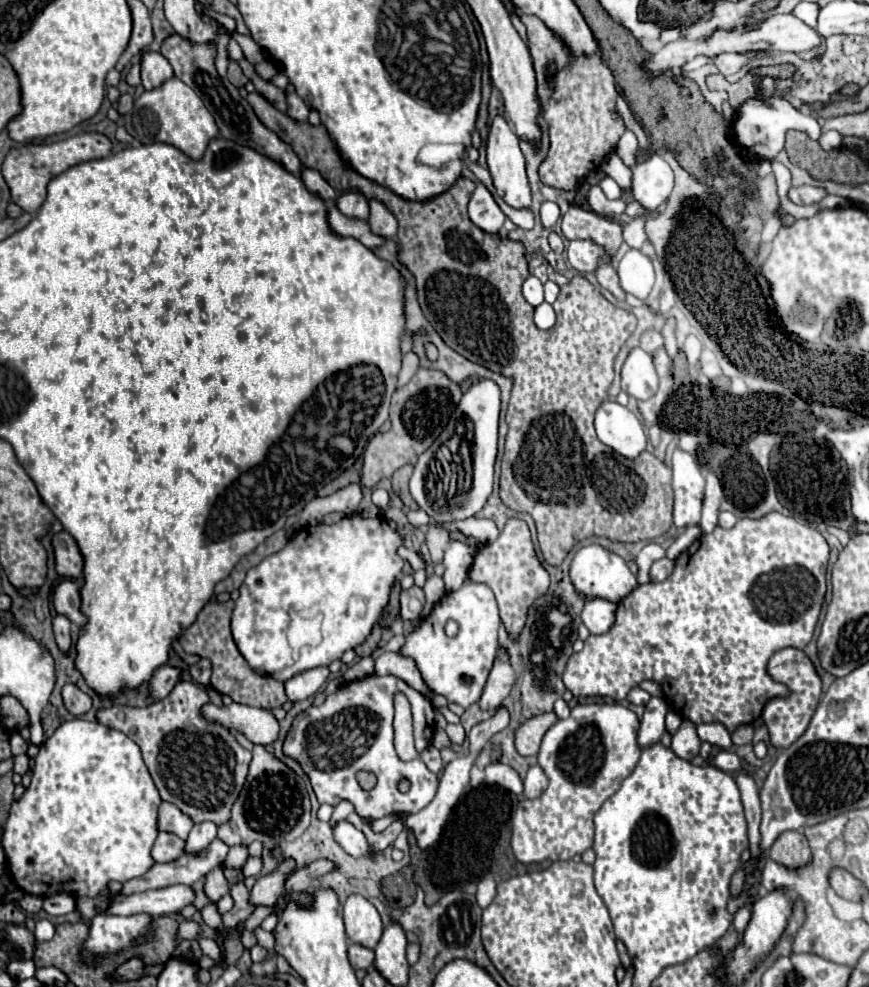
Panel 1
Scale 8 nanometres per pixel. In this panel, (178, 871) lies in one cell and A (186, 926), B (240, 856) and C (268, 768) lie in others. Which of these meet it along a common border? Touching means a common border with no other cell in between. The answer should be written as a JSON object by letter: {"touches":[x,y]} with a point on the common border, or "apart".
{"A":"apart","B":{"touches":[225,856]},"C":{"touches":[223,841]}}

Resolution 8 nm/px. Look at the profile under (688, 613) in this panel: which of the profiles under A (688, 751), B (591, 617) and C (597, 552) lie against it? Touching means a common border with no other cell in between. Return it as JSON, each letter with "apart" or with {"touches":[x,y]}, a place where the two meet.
{"A":{"touches":[689,721]},"B":{"touches":[610,626]},"C":{"touches":[627,595]}}

